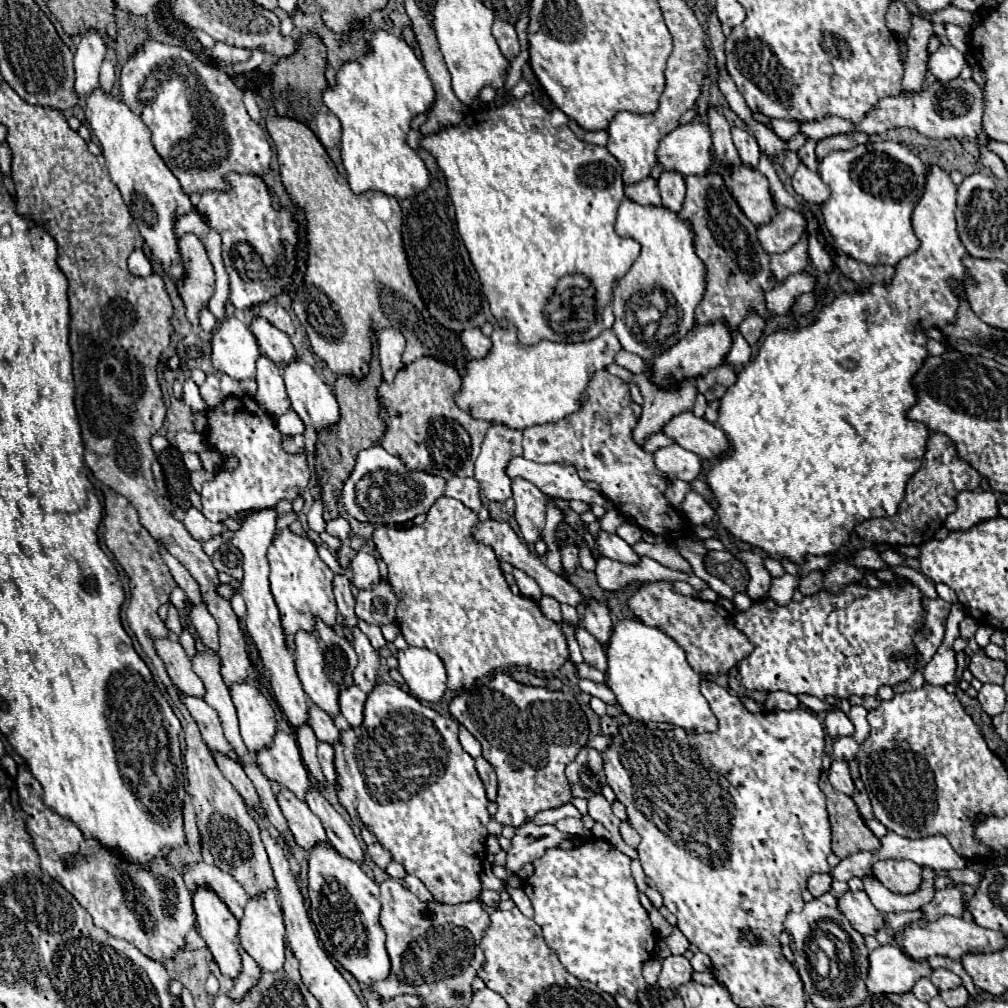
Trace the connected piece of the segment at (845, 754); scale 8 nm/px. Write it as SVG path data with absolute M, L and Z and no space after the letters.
M836 737L832 739L832 749L834 749L834 759L848 761L856 757L858 743L854 741L854 737Z

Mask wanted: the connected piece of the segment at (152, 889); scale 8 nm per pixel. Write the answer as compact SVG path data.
M26 763L18 765L16 785L20 807L26 813L26 831L40 855L40 865L76 897L92 915L96 927L106 929L112 937L128 941L154 961L174 959L184 951L186 935L196 927L196 913L192 907L192 893L182 873L172 867L166 857L154 857L150 869L146 869L142 863L132 863L100 841L86 837L70 819L64 819L42 803L42 787L32 777Z

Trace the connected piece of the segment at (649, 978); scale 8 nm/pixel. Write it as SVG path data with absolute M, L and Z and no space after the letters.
M656 958L646 961L642 968L642 975L648 985L654 985L661 972L661 964Z

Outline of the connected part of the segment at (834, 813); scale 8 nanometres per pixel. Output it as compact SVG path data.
M826 771L820 773L820 789L828 799L828 815L832 825L832 853L838 859L846 859L858 851L876 851L880 841L862 821L852 797L836 791L828 779Z

